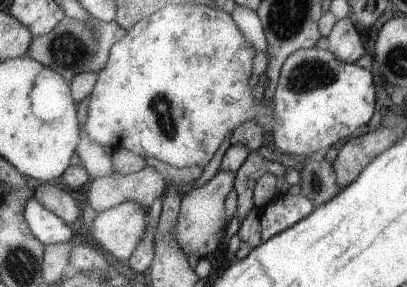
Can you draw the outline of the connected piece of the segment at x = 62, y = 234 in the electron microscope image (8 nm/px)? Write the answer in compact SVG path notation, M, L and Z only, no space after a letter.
M35 197L26 202L24 212L32 232L45 246L67 242L73 236L69 225Z

